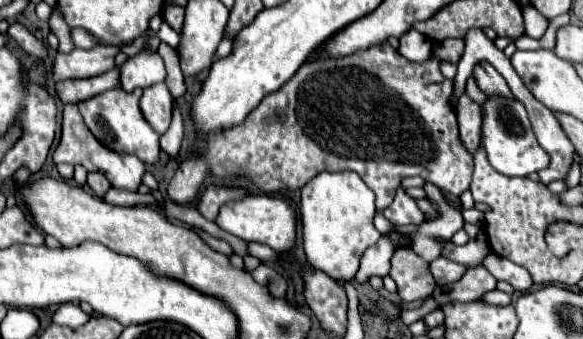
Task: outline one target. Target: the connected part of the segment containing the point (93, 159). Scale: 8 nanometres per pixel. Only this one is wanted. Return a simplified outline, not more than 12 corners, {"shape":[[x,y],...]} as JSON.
{"shape":[[65,105],[59,163],[101,173],[137,191],[147,171],[135,155],[115,155],[87,131],[77,105]]}

